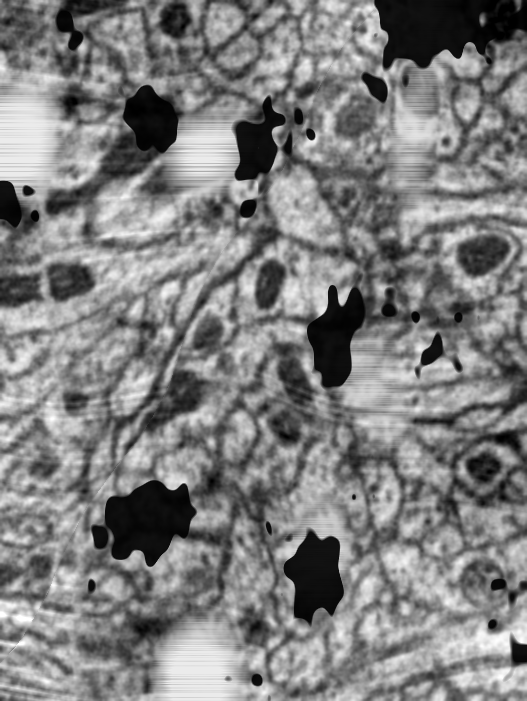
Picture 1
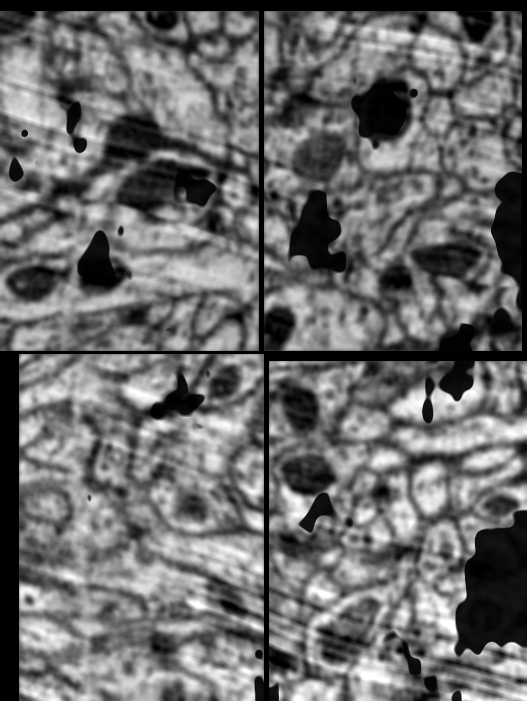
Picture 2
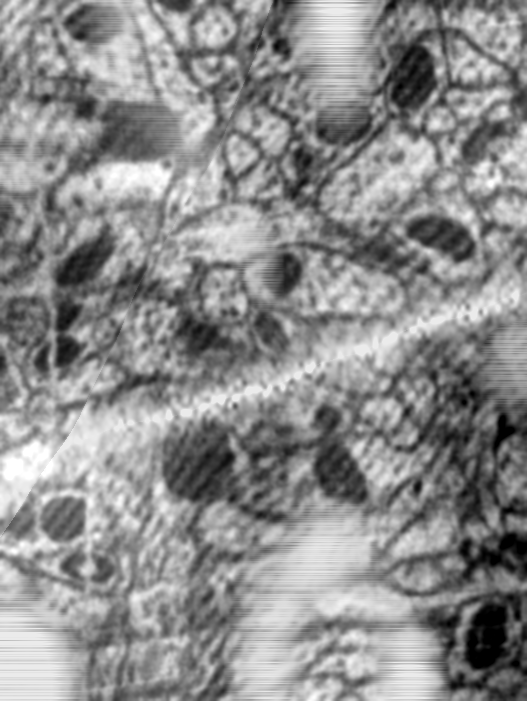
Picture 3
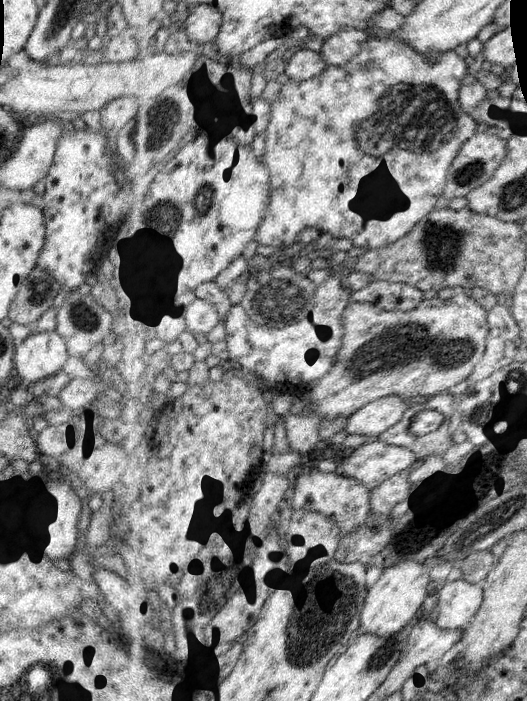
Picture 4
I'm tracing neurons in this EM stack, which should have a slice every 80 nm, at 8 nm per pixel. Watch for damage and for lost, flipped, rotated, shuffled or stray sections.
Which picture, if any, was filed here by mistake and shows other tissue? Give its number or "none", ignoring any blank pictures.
4

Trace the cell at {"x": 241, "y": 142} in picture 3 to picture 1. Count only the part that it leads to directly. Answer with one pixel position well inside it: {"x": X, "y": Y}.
{"x": 247, "y": 188}

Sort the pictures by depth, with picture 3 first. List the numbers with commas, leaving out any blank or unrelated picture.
3, 2, 1

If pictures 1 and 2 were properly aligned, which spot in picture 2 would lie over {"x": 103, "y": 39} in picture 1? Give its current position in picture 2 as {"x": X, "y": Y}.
{"x": 91, "y": 32}

